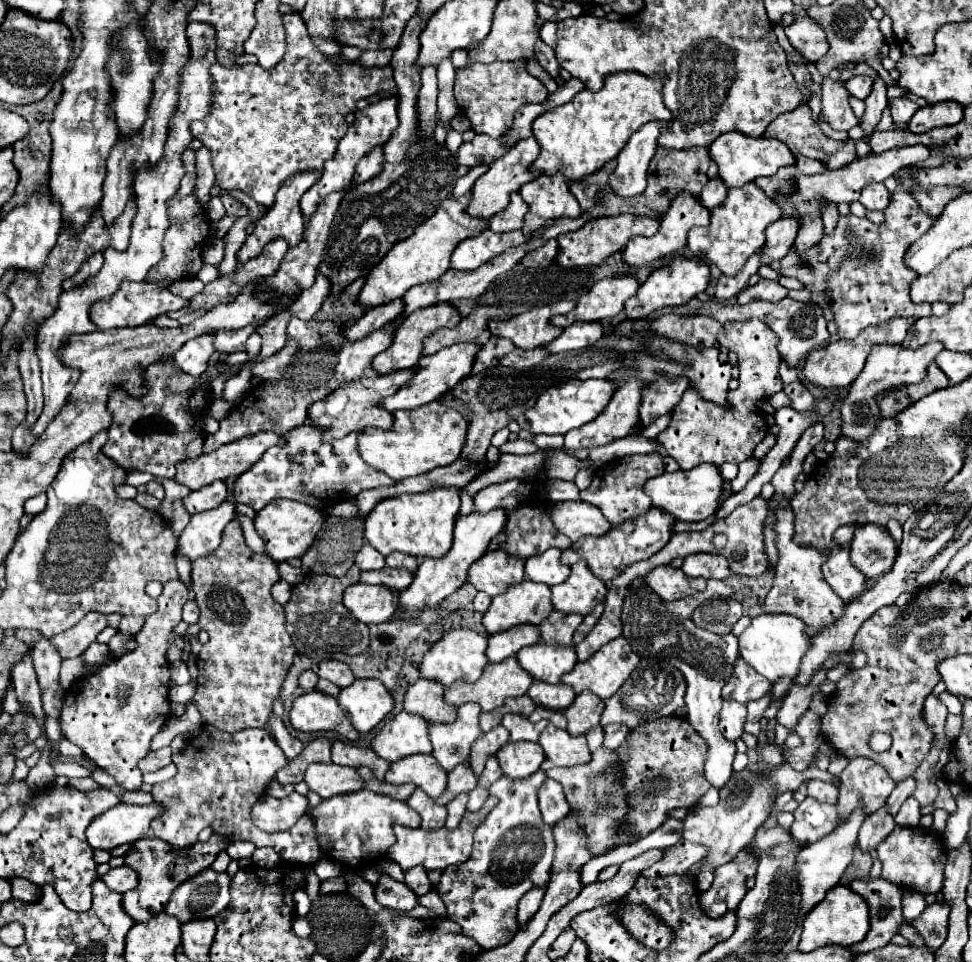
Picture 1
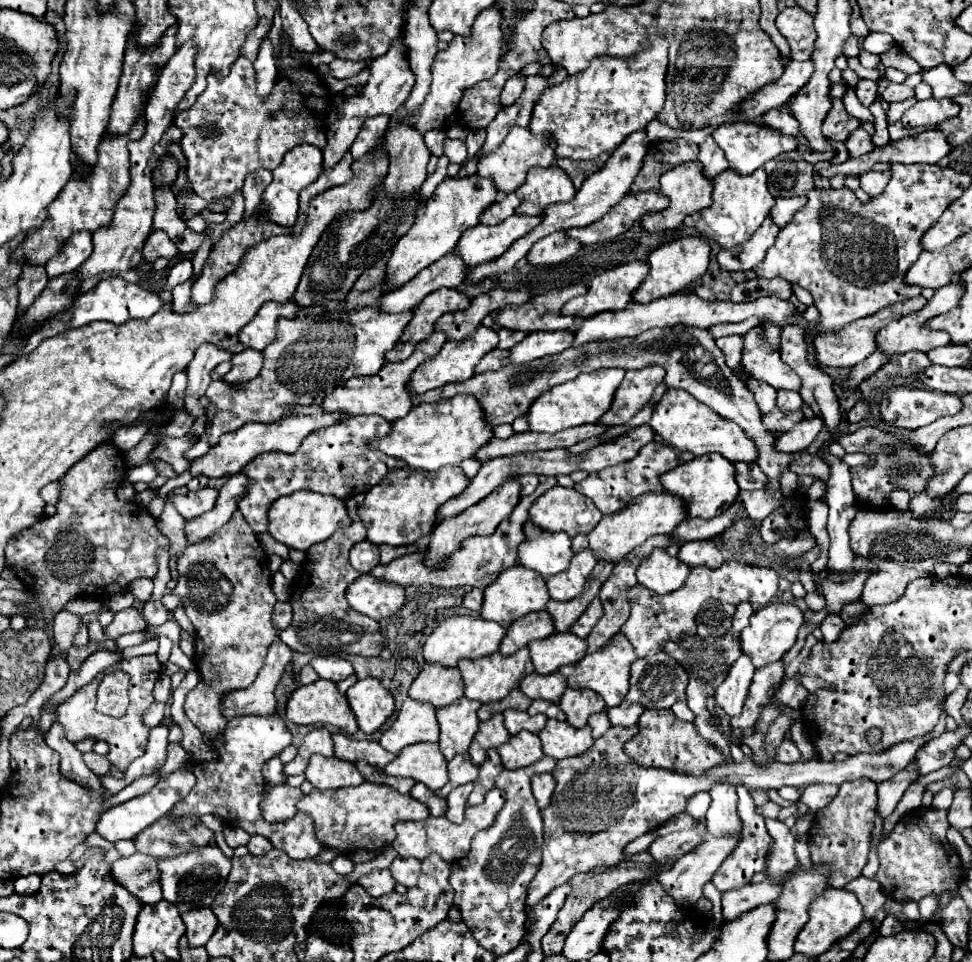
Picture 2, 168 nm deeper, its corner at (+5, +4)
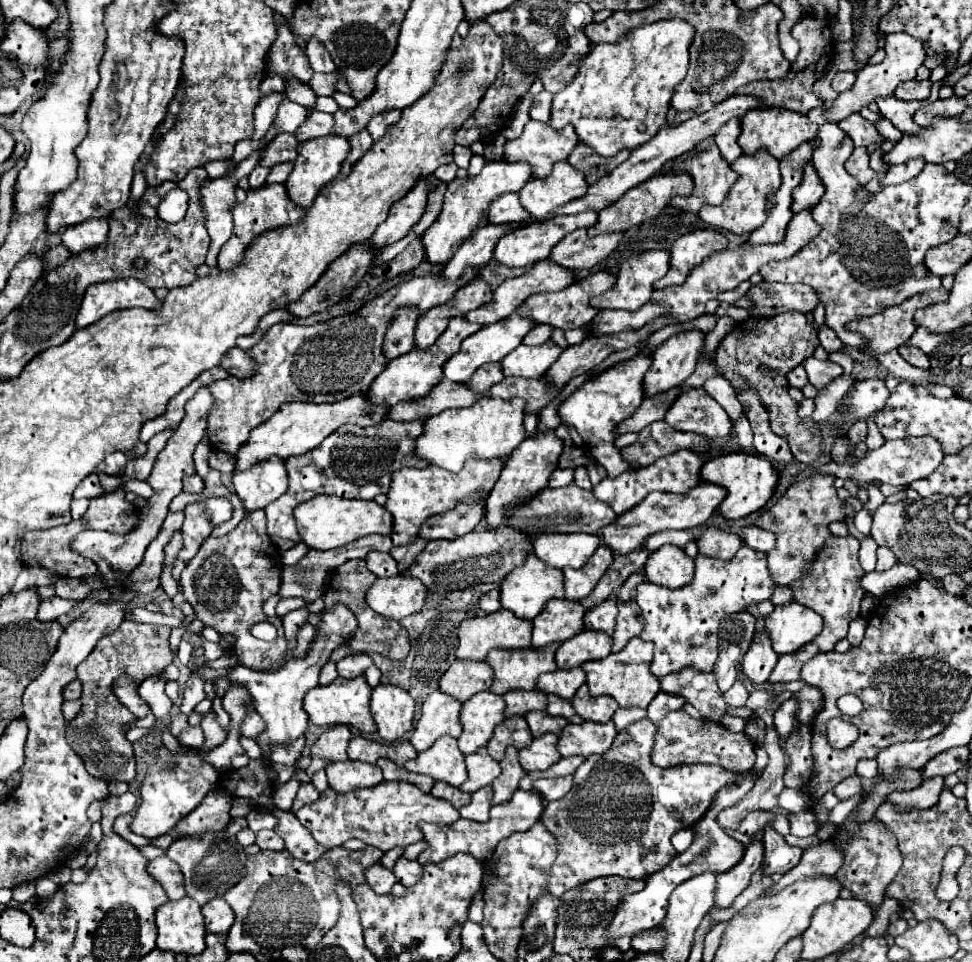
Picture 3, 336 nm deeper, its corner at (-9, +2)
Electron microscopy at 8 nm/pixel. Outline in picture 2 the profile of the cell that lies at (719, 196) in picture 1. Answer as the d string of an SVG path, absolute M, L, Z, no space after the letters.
M706 137L706 141L700 143L698 161L704 163L704 175L708 179L714 179L718 173L722 173L722 169L730 167L724 157L724 151L716 145L716 141L712 137Z

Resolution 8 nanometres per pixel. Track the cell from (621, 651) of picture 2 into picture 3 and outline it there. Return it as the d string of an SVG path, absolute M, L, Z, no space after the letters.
M640 637L630 639L630 643L620 653L610 653L604 659L588 661L582 665L586 671L586 685L590 689L590 695L612 695L620 707L640 707L646 709L648 703L654 699L654 695L660 691L658 679L654 679L650 671L654 645L650 641L642 641Z

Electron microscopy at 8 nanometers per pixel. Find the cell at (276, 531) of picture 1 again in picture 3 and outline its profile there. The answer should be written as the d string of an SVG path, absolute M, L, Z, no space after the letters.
M318 495L314 499L308 499L306 503L300 503L294 509L294 519L296 519L296 529L302 539L310 549L336 549L346 543L352 543L364 535L370 533L390 533L392 525L392 515L380 507L376 501L354 501L354 499L344 499L344 497L334 497L334 495Z

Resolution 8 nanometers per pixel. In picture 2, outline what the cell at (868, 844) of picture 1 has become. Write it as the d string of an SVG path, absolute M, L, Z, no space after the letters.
M912 763L902 769L896 777L878 785L878 813L882 817L888 817L896 809L898 801L902 799L902 793L918 779L918 775L918 765Z

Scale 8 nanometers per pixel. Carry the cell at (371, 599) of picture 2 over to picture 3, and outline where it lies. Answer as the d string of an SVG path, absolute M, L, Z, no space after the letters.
M392 577L376 579L366 593L370 609L386 619L402 621L404 617L418 613L426 599L426 587L418 579Z

